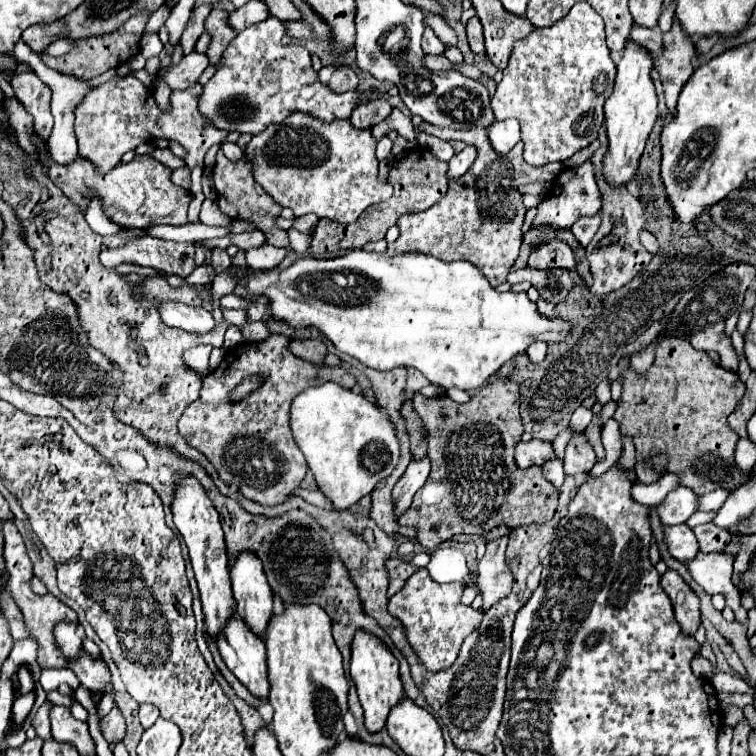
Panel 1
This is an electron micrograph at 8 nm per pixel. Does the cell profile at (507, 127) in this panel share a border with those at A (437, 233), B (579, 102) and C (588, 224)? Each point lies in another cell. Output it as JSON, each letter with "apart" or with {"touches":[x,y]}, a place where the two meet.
{"A":{"touches":[491,145]},"B":{"touches":[512,119]},"C":"apart"}

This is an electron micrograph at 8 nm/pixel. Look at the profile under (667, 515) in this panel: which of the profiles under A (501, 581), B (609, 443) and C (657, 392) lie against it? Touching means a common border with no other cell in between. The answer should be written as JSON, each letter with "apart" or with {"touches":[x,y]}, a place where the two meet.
{"A":"apart","B":"apart","C":{"touches":[691,488]}}

